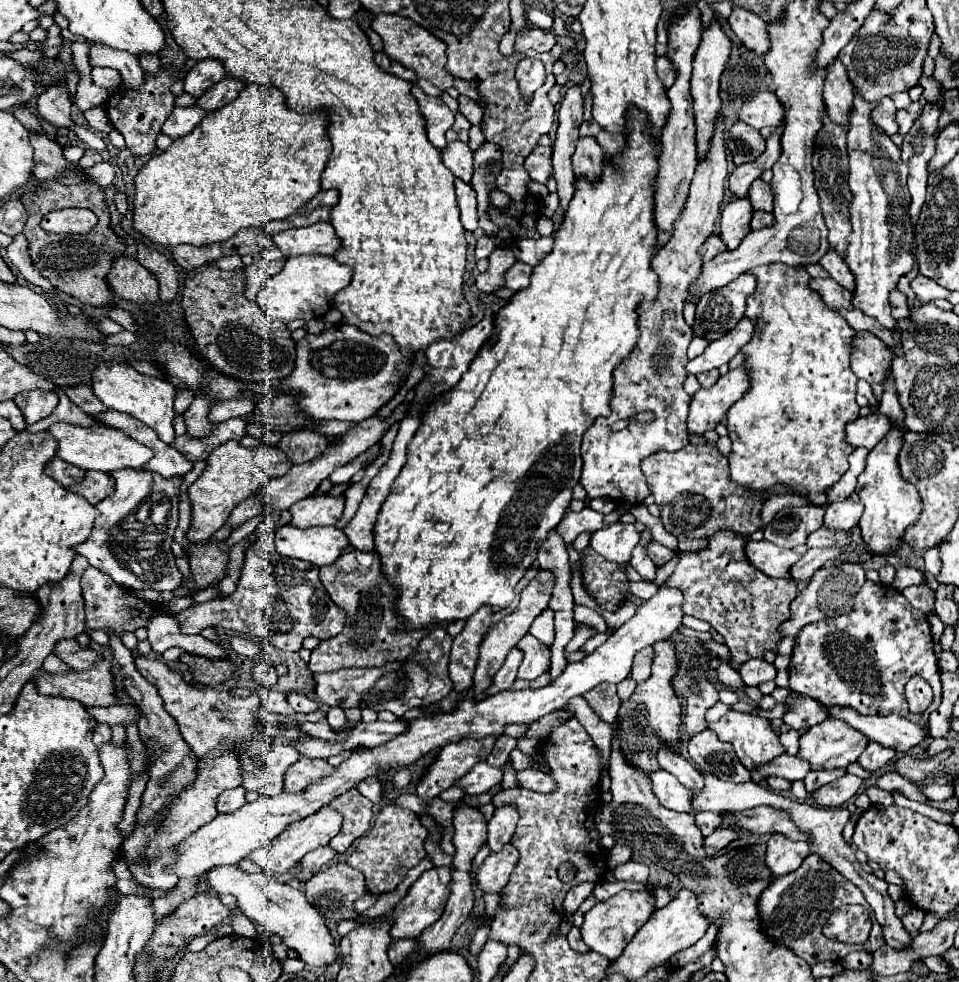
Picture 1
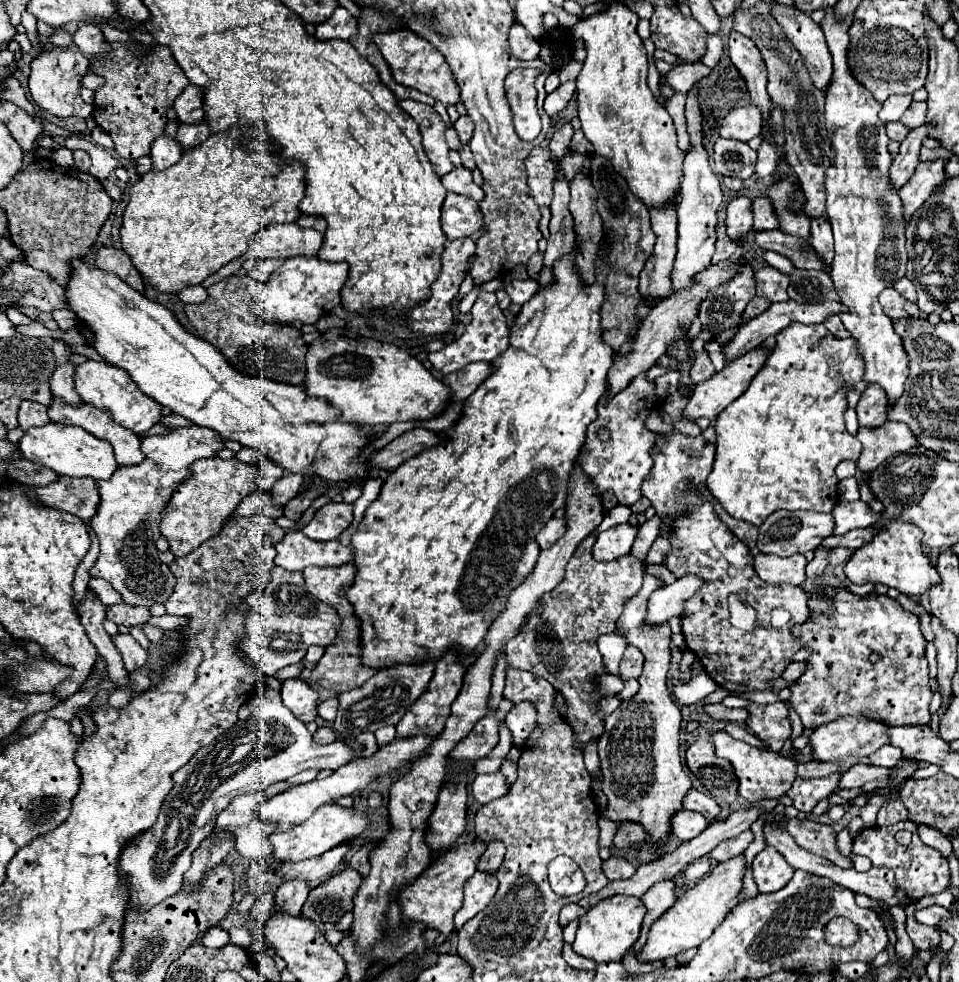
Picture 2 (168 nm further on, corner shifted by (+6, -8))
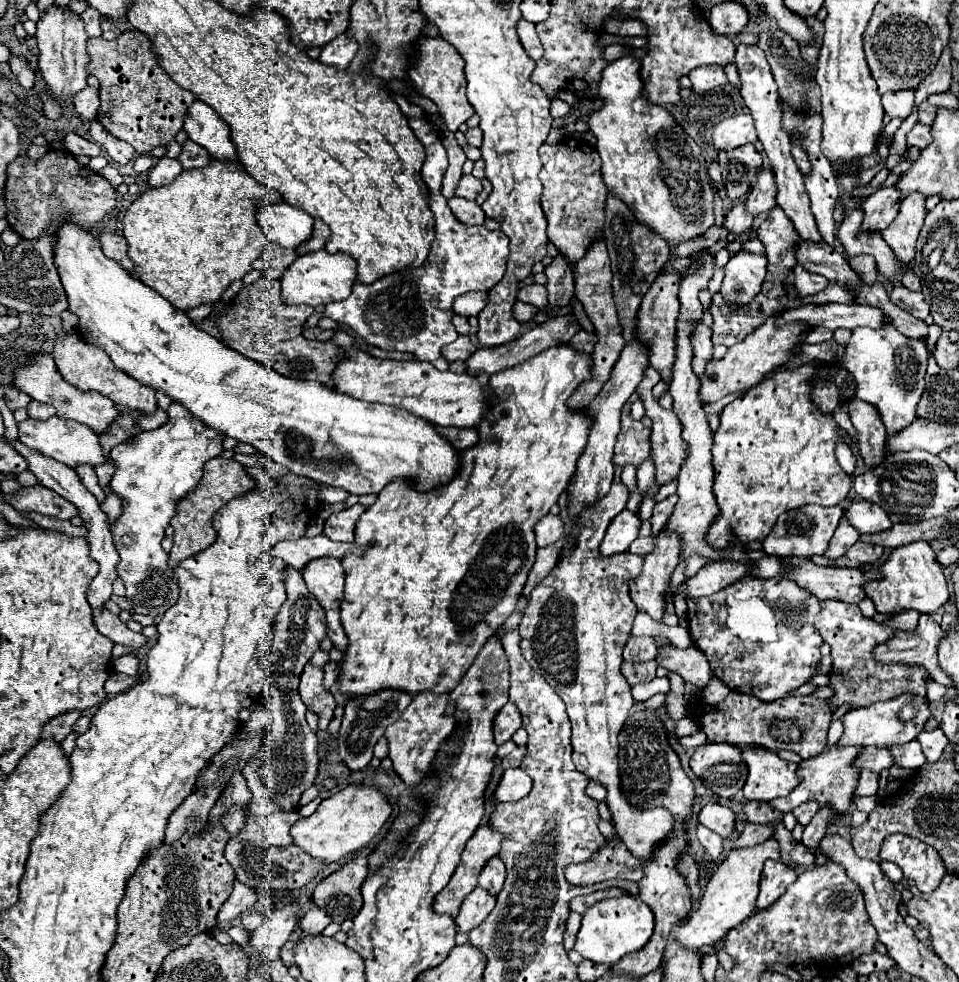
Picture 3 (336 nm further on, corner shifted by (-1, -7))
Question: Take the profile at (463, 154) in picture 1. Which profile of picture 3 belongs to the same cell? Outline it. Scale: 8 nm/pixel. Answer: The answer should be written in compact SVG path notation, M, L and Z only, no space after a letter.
M463 176L459 180L459 186L457 186L457 196L465 198L465 200L475 200L481 192L481 182L475 178L475 176Z

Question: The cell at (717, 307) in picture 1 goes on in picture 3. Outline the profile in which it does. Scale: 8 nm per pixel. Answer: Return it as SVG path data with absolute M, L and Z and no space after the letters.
M739 250L735 256L729 258L725 266L721 294L733 304L747 304L759 294L765 274L767 274L765 254Z

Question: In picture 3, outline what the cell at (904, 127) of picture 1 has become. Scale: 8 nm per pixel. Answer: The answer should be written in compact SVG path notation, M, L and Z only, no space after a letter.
M923 102L923 104L919 106L919 122L923 122L923 124L933 124L935 114L937 114L937 108L931 106L929 102Z

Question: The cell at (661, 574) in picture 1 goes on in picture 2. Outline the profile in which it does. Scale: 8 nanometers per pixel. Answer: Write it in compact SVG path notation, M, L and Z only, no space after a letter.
M550 519L550 521L544 525L544 529L536 535L538 545L540 545L542 549L552 547L552 543L556 543L556 541L564 535L564 529L568 529L566 523L568 523L566 519Z

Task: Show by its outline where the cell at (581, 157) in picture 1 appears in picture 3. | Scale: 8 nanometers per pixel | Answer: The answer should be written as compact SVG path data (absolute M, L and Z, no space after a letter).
M599 240L599 244L597 242L591 244L585 258L581 258L575 264L575 296L583 304L585 314L593 322L595 334L597 334L597 342L595 342L595 350L593 350L595 364L591 368L591 380L587 380L587 384L583 384L583 388L579 388L579 392L575 392L575 396L571 396L571 408L587 408L589 402L599 394L603 384L609 380L611 370L619 358L619 352L627 344L623 340L623 332L621 332L623 328L619 328L619 316L615 312L615 302L613 302L613 292L611 292L609 254L607 254L603 240Z

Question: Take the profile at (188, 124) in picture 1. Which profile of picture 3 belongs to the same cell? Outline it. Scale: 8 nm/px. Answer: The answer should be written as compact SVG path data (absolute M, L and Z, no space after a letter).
M159 158L155 168L149 170L149 186L159 188L159 186L167 186L171 184L177 176L181 174L181 164L177 160L169 160L169 158Z

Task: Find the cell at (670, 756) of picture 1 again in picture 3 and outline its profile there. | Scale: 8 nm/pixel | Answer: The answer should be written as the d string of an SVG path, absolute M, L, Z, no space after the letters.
M707 804L699 814L699 822L723 838L729 838L735 830L735 814L721 804Z

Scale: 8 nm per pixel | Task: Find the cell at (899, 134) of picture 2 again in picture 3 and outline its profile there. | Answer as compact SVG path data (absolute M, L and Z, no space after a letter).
M917 122L917 126L907 134L907 144L909 146L917 146L919 150L927 148L927 144L931 144L933 136L931 136L931 126L925 126L921 122Z

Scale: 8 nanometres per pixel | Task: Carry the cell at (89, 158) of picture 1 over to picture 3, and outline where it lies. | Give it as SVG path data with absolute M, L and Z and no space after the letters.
M69 132L69 134L65 136L65 148L67 148L73 156L79 156L79 154L99 156L99 154L101 154L101 148L99 148L95 142L89 142L89 140L81 138L81 136L75 134L75 132Z

